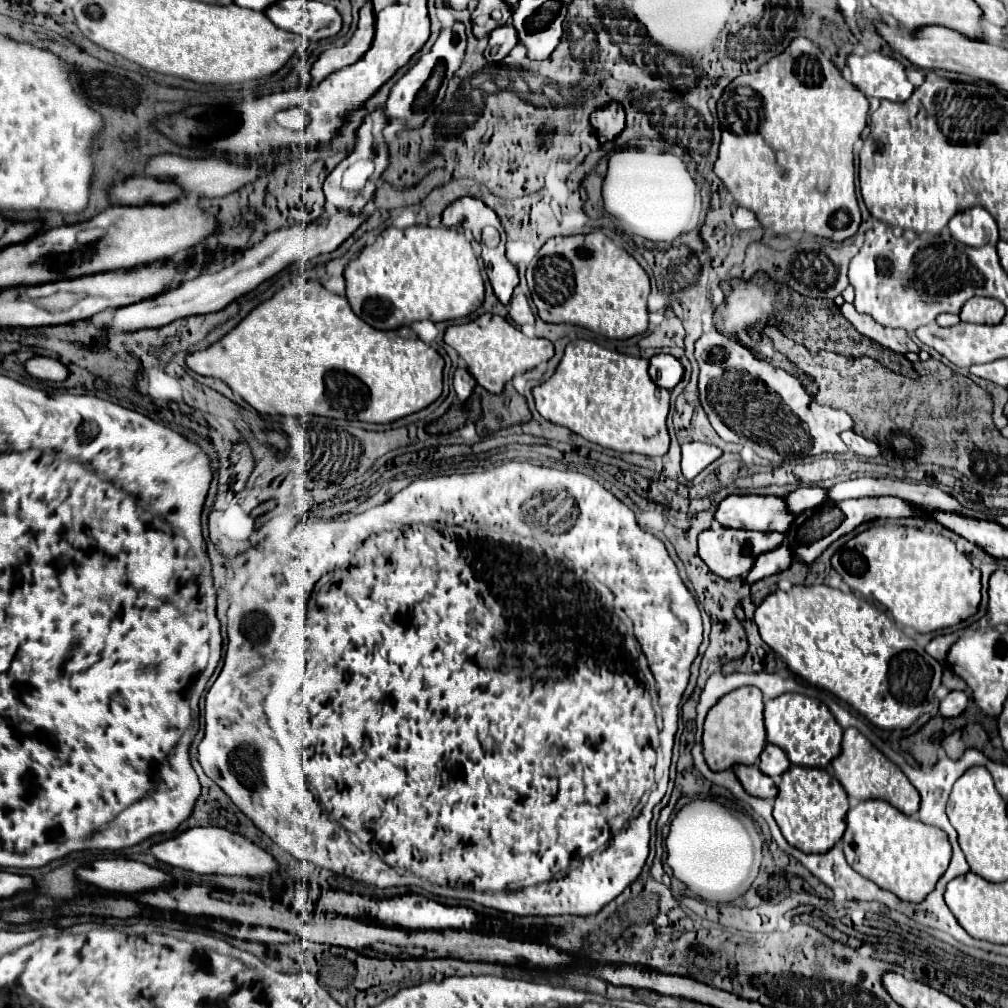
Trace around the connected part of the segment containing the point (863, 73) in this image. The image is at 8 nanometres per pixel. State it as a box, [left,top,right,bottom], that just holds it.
[847,53,913,101]

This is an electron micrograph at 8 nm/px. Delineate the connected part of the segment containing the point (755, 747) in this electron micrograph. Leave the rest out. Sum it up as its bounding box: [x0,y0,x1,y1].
[703,687,767,771]

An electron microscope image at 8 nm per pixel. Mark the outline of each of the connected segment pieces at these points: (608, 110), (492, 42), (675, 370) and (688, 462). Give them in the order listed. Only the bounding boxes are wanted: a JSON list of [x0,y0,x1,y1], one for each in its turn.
[[591,103,625,141],[485,23,517,61],[649,355,685,391],[681,443,721,479]]

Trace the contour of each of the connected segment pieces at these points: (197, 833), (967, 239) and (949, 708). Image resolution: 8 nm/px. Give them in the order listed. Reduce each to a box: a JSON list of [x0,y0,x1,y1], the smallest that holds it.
[[151,827,279,877],[949,207,999,247],[939,691,967,717]]

